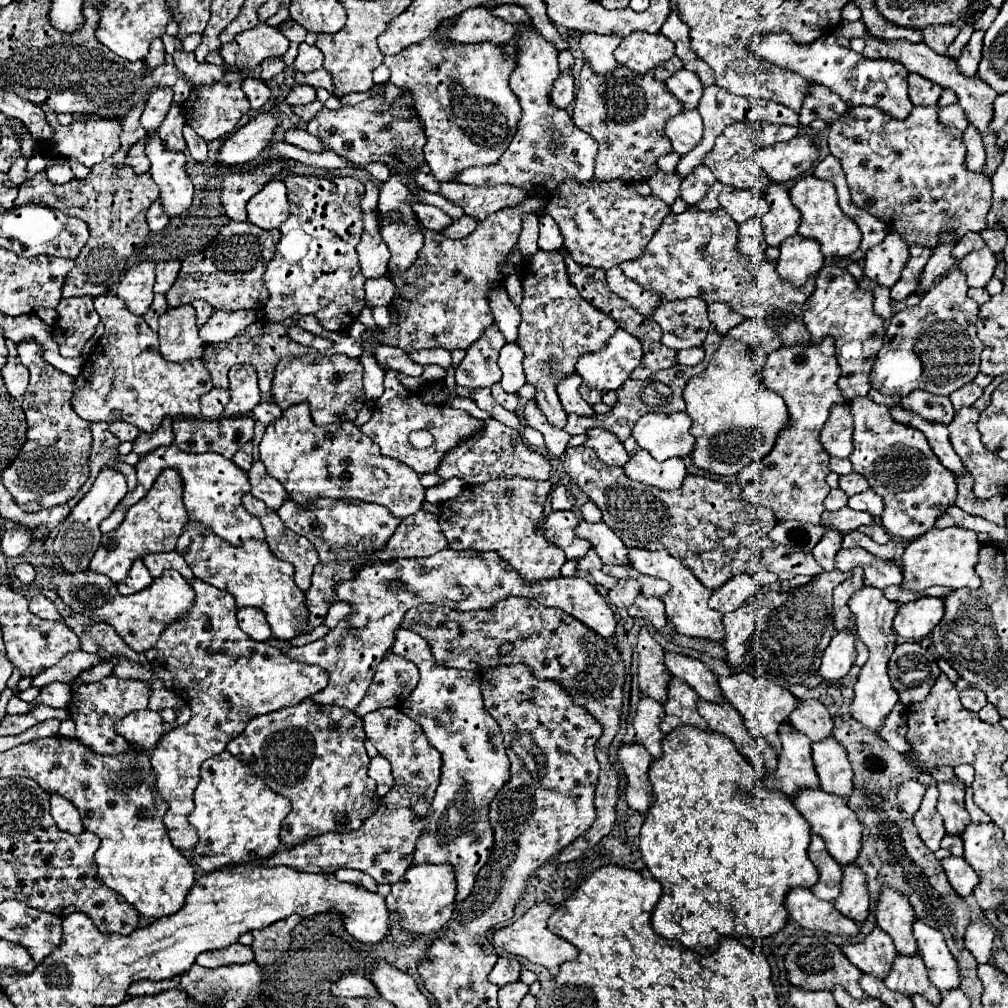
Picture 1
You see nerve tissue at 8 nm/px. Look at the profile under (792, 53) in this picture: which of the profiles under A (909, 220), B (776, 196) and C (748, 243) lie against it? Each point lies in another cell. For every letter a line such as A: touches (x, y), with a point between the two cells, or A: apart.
A: touches (884, 112)
B: apart
C: apart

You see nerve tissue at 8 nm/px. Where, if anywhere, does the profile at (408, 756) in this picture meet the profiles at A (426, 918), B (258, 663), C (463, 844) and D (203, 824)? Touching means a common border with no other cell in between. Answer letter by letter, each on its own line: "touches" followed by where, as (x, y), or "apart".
A: touches (402, 875)
B: apart
C: touches (439, 778)
D: touches (271, 856)

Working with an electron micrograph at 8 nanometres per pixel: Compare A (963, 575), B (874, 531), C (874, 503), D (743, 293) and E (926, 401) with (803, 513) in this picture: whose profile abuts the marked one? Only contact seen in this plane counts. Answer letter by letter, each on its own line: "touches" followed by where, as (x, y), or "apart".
A: apart
B: apart
C: apart
D: touches (796, 345)
E: apart

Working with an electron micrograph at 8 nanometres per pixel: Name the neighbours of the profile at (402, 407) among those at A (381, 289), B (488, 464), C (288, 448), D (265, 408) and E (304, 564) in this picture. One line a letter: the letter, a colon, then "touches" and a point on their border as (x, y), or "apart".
A: apart
B: touches (456, 445)
C: touches (387, 456)
D: apart
E: apart

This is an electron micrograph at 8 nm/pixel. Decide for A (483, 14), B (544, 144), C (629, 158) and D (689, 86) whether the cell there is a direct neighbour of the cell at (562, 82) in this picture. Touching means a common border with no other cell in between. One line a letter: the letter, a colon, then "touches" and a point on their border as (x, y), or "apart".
A: apart
B: touches (550, 94)
C: touches (573, 98)
D: apart

